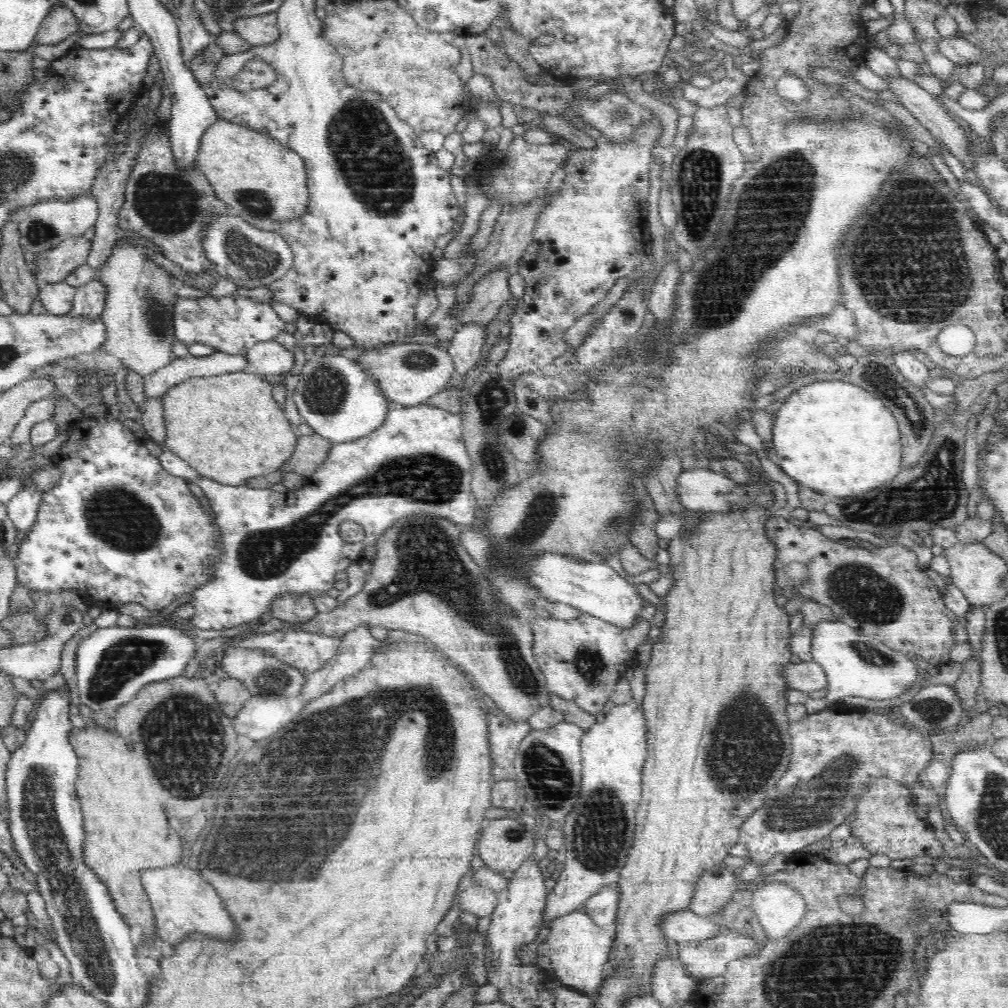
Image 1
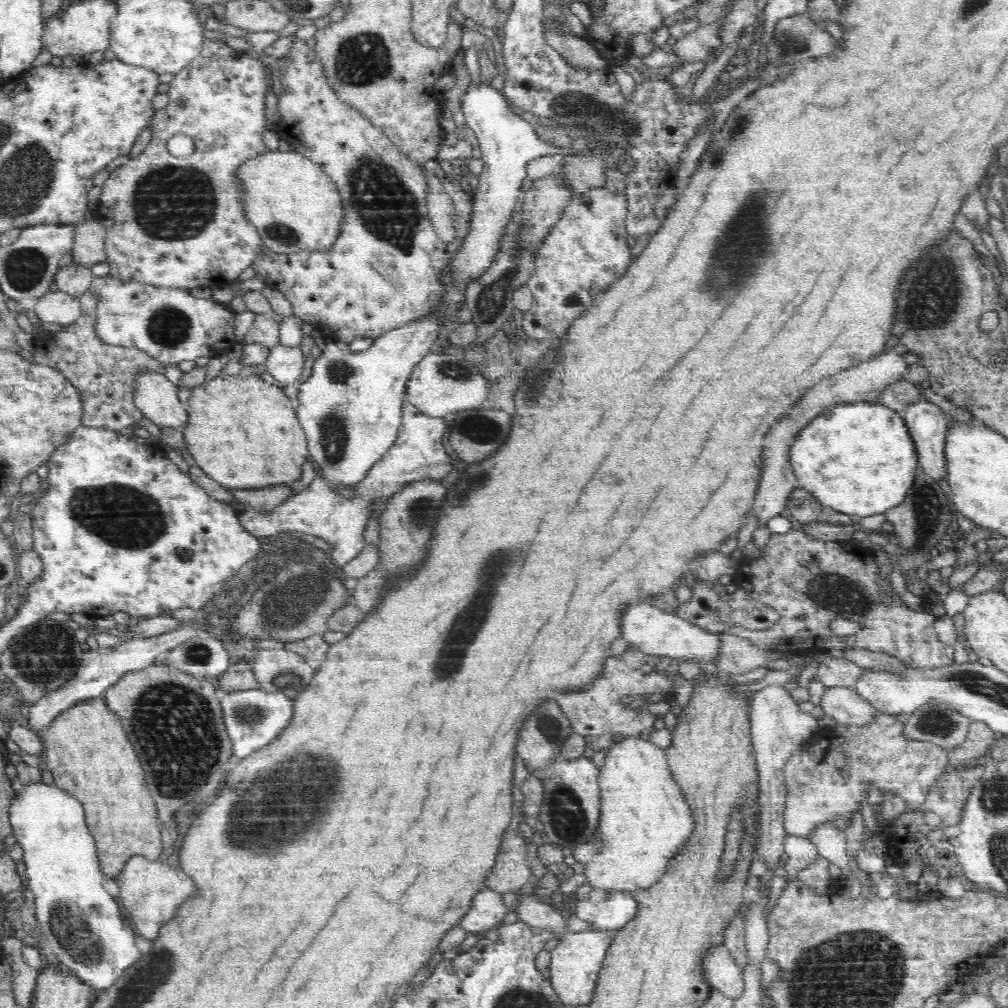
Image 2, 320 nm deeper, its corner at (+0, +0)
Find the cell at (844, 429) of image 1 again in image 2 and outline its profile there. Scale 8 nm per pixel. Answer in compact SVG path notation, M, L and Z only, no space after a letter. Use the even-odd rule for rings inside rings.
M865 401L841 403L816 416L790 446L790 464L800 489L806 489L822 506L858 518L898 507L915 487L919 466L902 413Z

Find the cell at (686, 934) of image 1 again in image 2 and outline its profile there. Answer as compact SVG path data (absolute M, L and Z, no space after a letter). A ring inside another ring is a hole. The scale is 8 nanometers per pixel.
M725 945L708 948L702 958L705 978L712 988L731 999L736 999L744 992L744 974L741 966L736 964Z

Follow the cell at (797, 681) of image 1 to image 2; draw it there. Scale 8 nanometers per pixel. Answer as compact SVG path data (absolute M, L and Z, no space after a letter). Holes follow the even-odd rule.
M848 686L826 687L821 698L821 707L836 724L861 725L880 713Z

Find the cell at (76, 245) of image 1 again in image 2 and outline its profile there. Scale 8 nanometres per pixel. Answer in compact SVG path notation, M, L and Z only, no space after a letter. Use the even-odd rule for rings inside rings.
M92 218L74 224L74 242L71 248L72 263L91 268L106 260L106 228L100 220Z

